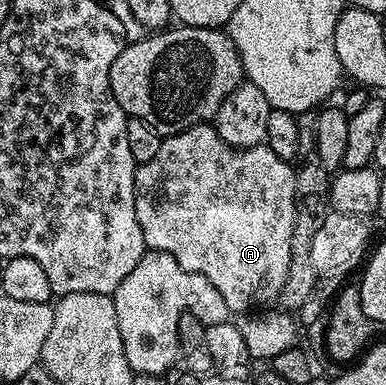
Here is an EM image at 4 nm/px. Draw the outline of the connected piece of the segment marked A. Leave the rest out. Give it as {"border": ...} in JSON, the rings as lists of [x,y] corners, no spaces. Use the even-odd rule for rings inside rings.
{"border":[[[210,122],[198,123],[184,131],[178,131],[175,135],[168,135],[163,139],[161,149],[157,149],[157,157],[153,161],[145,161],[138,164],[135,169],[135,208],[137,209],[137,221],[141,225],[143,240],[148,248],[153,251],[169,253],[181,265],[181,269],[201,273],[221,293],[228,312],[247,313],[252,309],[262,308],[270,299],[278,300],[283,292],[286,278],[289,277],[290,267],[290,242],[293,238],[294,225],[294,181],[296,168],[290,162],[277,153],[273,153],[266,147],[245,147],[236,149],[221,141],[221,137],[215,132]]]}

